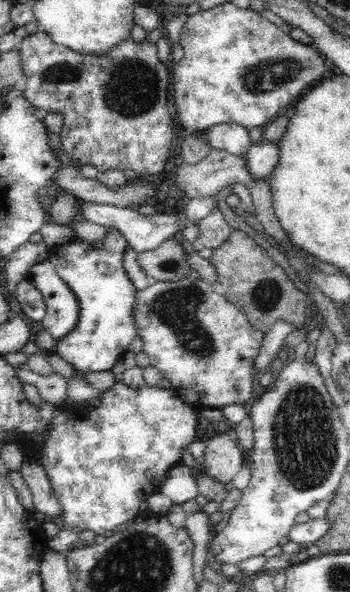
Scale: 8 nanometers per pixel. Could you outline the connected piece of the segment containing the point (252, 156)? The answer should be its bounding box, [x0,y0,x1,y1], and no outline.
[243,140,280,180]

